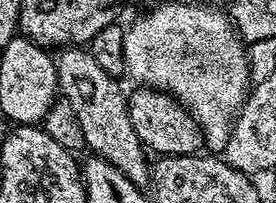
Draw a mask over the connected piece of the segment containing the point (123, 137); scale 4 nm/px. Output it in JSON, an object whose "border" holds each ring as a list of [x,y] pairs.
{"border":[[[80,46],[65,47],[55,57],[55,61],[59,95],[74,108],[87,151],[110,162],[110,166],[120,170],[130,182],[139,186],[147,185],[150,180],[150,156],[138,134],[134,134],[128,96],[120,89],[121,81],[106,74],[106,70],[94,62],[91,51]]]}

